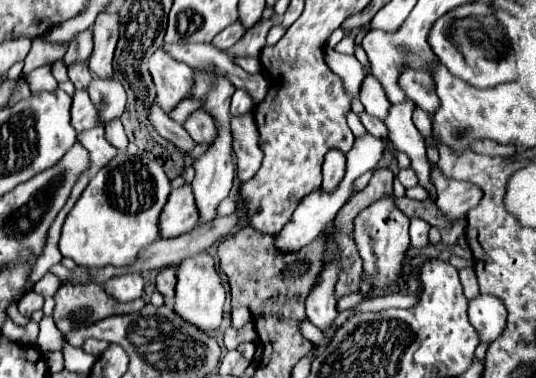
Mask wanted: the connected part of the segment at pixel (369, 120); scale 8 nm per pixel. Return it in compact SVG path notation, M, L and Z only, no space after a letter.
M359 114L359 120L361 124L365 126L365 130L369 130L371 134L379 134L379 138L387 138L389 130L383 122L379 122L375 116L369 116L369 114Z

